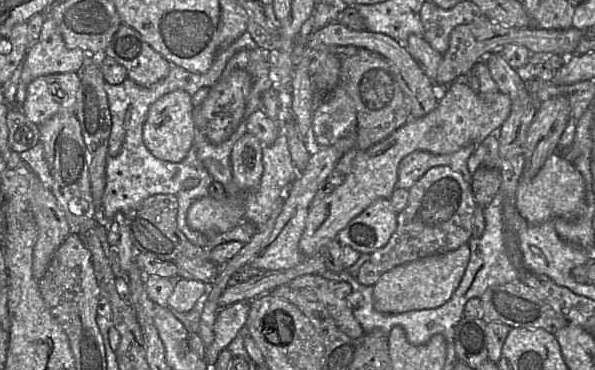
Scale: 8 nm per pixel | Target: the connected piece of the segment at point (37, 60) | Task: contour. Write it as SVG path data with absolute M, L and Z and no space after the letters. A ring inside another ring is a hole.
M46 17L38 42L27 50L19 78L16 103L21 105L26 98L28 85L37 77L67 72L78 72L85 61L81 49L66 47L56 22Z

